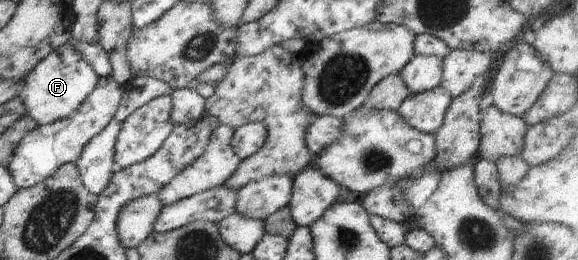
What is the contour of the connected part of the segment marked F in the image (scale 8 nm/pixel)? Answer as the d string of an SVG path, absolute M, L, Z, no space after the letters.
M68 43L58 47L56 51L51 51L24 77L18 97L24 104L26 113L36 120L38 125L51 124L74 114L94 91L98 80L99 77L90 64Z

